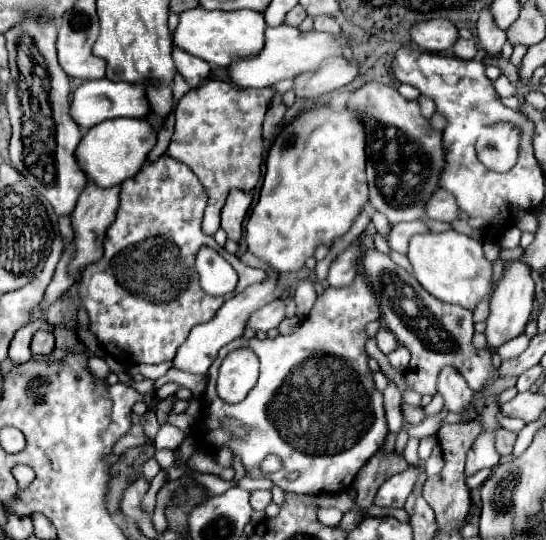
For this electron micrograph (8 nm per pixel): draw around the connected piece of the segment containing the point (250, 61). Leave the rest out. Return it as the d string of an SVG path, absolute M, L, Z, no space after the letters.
M281 24L275 28L265 30L265 48L257 56L247 56L241 60L233 60L233 64L227 68L229 80L239 88L265 88L273 86L285 78L293 78L297 74L315 70L321 60L329 56L341 56L341 46L347 40L343 36L335 38L327 32L301 32L299 28Z

